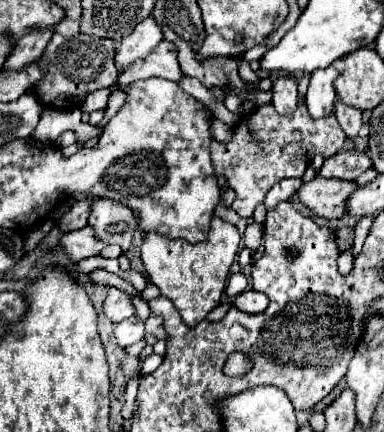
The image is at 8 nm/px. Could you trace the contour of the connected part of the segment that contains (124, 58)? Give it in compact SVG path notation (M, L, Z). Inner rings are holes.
M148 16L146 20L142 20L142 24L138 24L134 28L134 32L130 36L126 36L116 52L116 66L120 70L132 66L134 60L148 56L158 42L162 40L162 30L158 28L156 20L152 16Z

